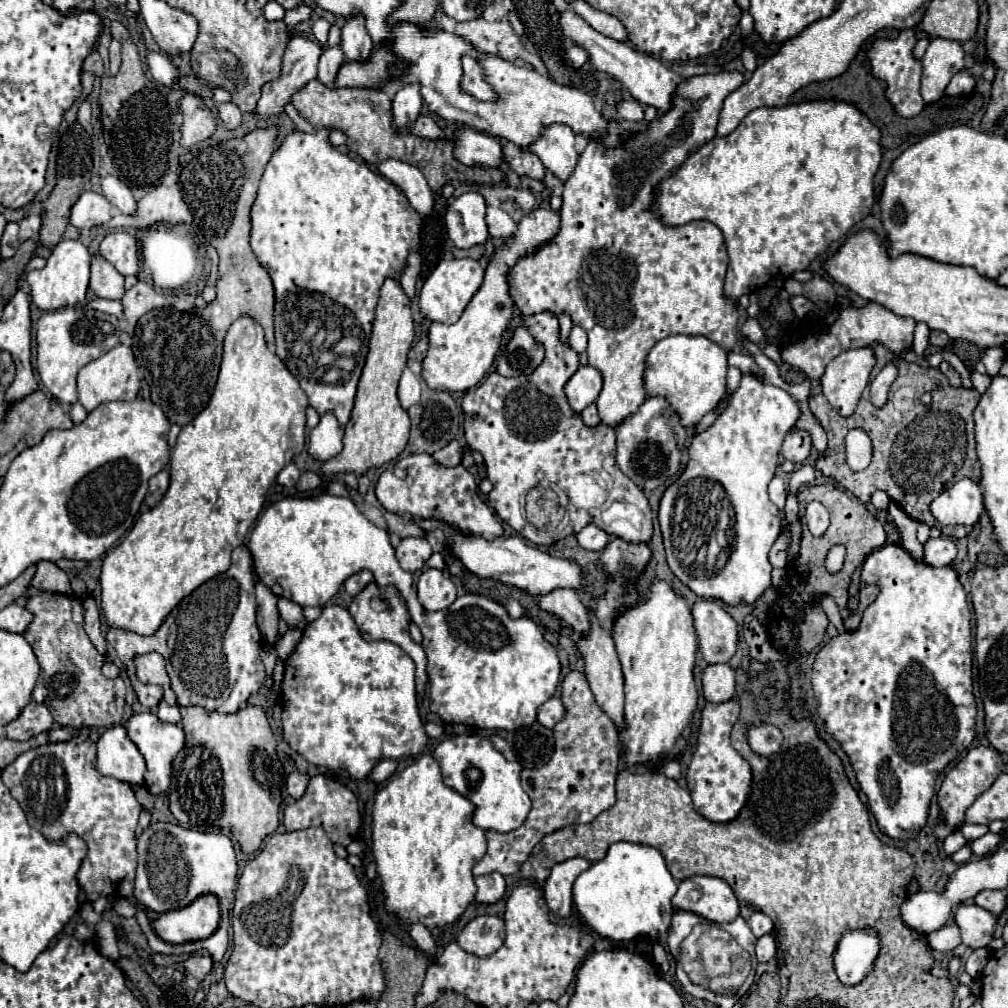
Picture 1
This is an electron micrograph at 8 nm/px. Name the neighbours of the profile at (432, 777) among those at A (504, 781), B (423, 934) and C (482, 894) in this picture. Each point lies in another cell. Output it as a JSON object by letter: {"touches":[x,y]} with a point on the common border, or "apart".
{"A":{"touches":[458,792]},"B":{"touches":[421,923]},"C":{"touches":[475,887]}}

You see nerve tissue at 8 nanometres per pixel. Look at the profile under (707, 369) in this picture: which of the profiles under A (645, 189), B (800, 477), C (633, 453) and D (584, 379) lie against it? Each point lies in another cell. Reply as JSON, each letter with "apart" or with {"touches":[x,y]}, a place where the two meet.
{"A":{"touches":[672,335]},"B":"apart","C":{"touches":[670,406]},"D":"apart"}

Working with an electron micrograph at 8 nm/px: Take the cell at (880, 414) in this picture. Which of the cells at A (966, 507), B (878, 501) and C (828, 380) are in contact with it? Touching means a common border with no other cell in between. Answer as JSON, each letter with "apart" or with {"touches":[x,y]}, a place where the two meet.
{"A":{"touches":[945,490]},"B":{"touches":[887,494]},"C":{"touches":[837,411]}}

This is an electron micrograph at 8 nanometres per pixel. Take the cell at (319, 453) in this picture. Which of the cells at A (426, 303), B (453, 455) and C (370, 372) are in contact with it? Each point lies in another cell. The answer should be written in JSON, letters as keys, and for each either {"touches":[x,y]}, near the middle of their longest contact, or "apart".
{"A":"apart","B":"apart","C":{"touches":[340,451]}}

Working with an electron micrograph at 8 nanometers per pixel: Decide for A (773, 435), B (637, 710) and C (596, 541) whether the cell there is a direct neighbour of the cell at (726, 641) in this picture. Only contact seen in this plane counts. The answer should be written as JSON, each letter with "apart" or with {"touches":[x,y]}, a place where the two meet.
{"A":{"touches":[711,599]},"B":{"touches":[695,629]},"C":"apart"}

